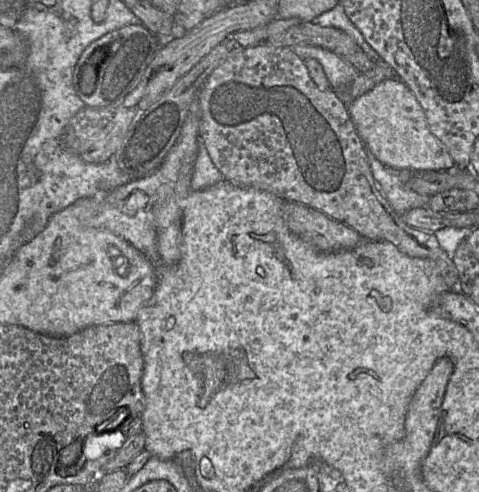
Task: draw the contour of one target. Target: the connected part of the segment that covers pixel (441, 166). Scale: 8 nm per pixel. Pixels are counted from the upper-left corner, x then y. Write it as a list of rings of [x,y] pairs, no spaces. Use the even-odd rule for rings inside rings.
[[[392,77],[378,83],[372,90],[351,101],[347,105],[347,109],[350,119],[365,146],[365,151],[368,148],[384,165],[415,172],[442,171],[455,167],[455,162],[447,148],[430,131],[421,104],[400,78]]]

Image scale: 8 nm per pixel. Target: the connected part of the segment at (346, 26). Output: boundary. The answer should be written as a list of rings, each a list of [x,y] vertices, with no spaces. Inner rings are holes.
[[[339,2],[334,8],[317,16],[313,22],[323,27],[334,27],[348,34],[374,62],[384,63],[379,54],[366,42],[362,33],[347,17],[343,5]]]

